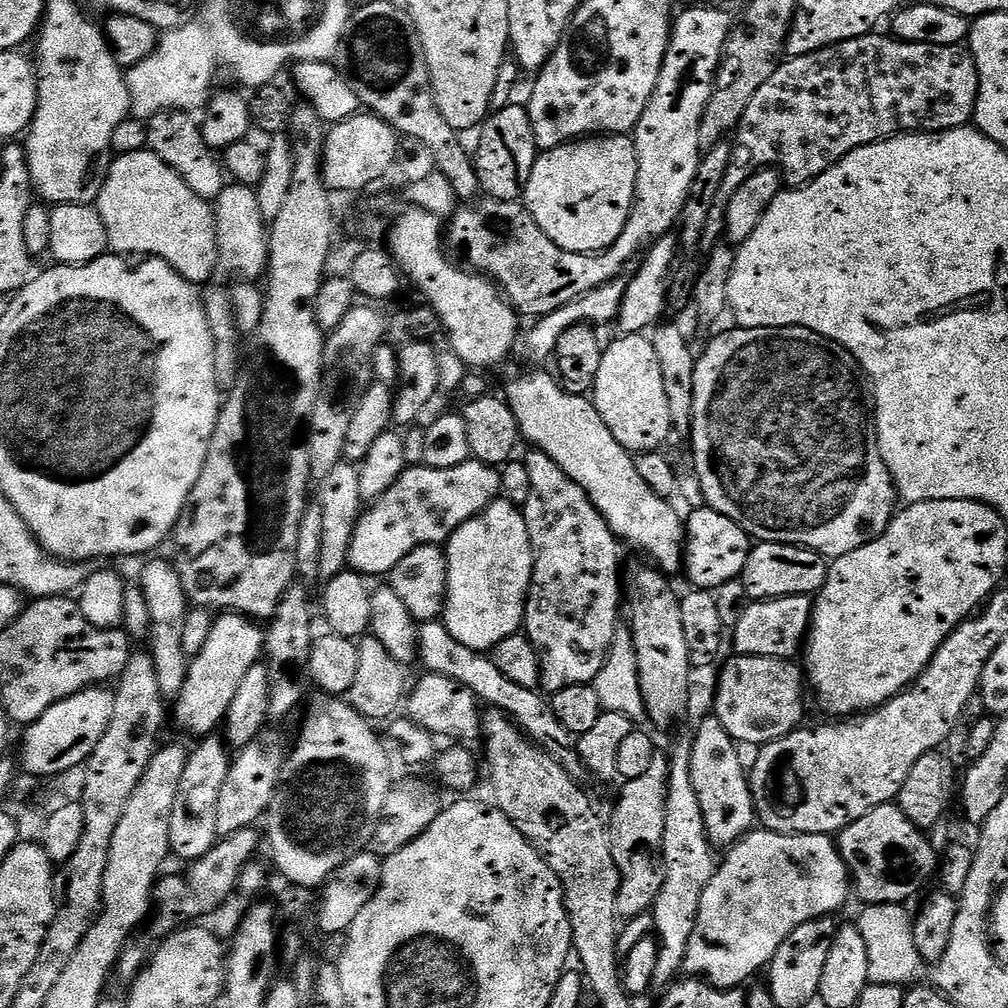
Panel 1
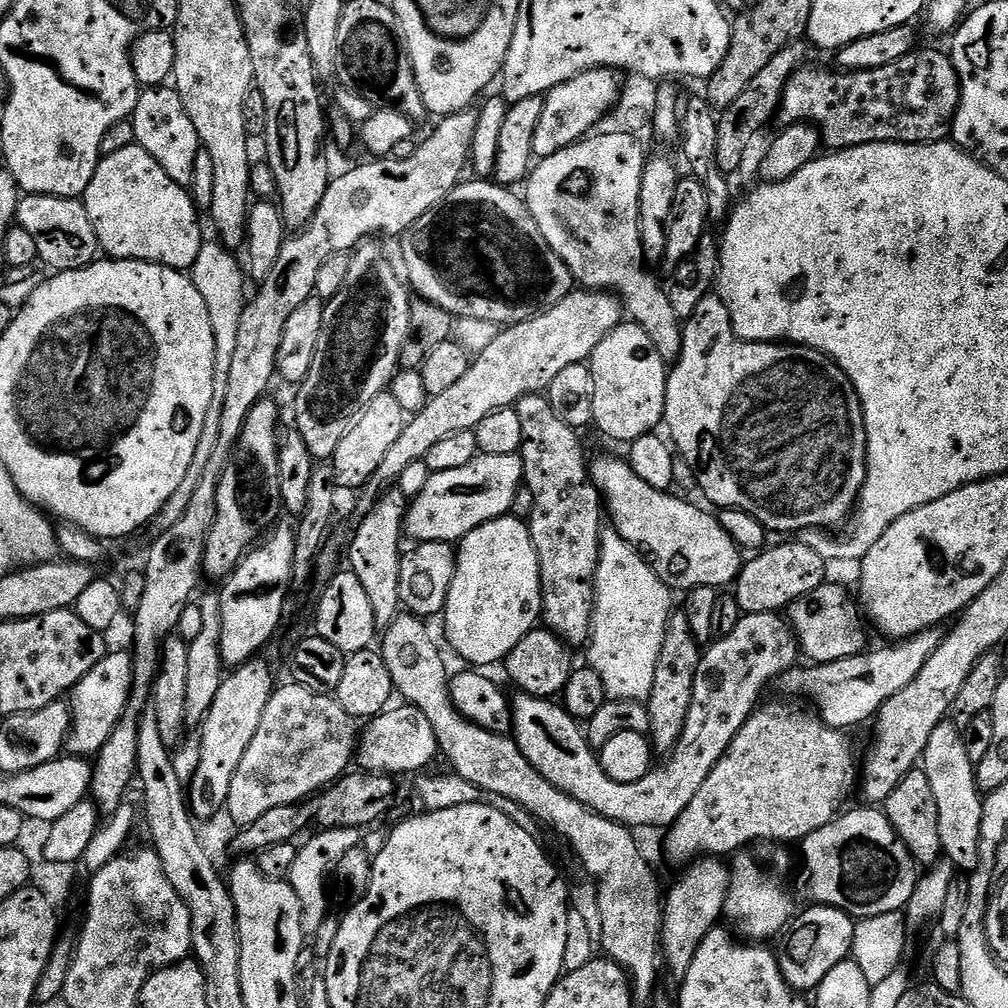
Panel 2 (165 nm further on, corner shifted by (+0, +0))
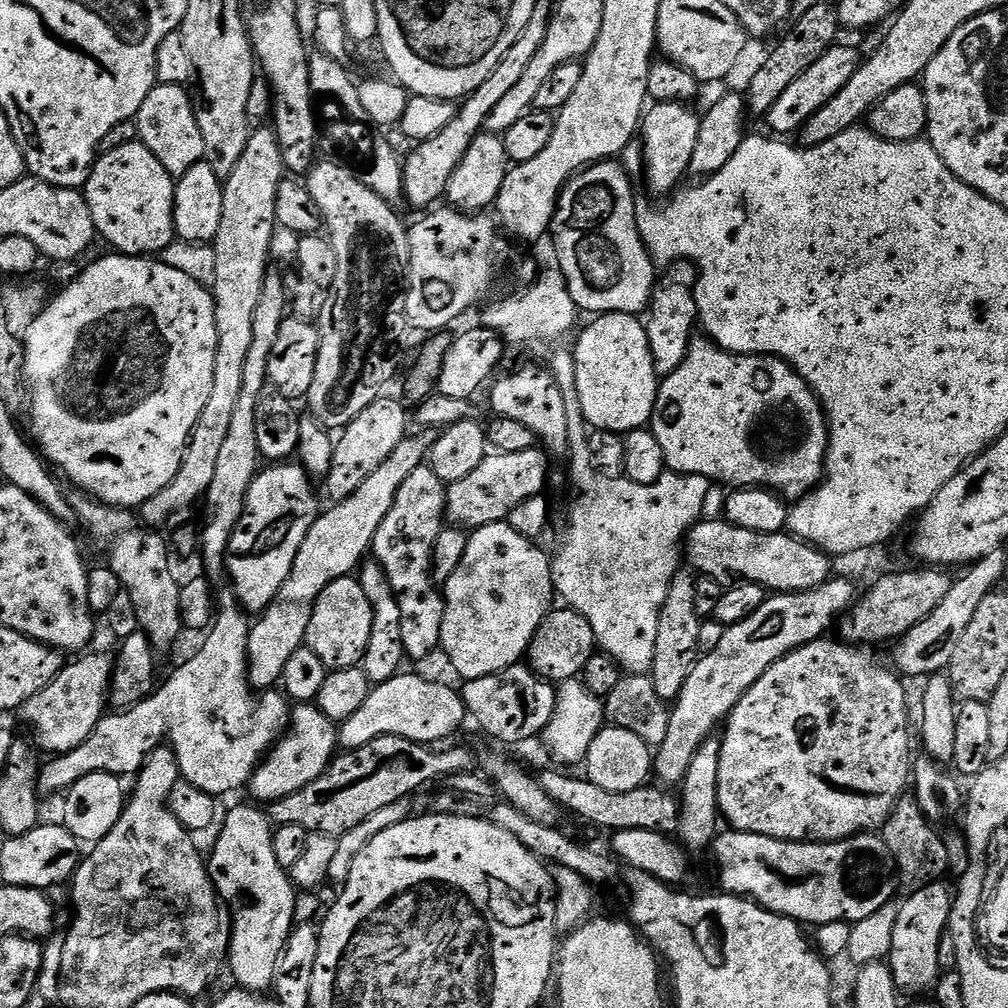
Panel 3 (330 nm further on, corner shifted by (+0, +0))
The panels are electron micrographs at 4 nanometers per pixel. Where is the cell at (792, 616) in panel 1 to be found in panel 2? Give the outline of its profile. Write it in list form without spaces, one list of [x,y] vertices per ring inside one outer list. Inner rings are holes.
[[[825,582],[815,588],[810,594],[802,594],[792,605],[786,609],[786,619],[792,626],[792,633],[796,636],[799,651],[805,661],[812,664],[829,664],[838,662],[847,656],[858,656],[869,647],[866,617],[855,599],[848,600],[848,592],[840,584]]]

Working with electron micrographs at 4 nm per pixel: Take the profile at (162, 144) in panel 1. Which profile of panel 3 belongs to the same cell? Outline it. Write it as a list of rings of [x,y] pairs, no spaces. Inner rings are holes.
[[[157,83],[155,88],[146,94],[146,102],[135,114],[136,134],[139,143],[145,144],[166,166],[166,170],[174,178],[179,178],[190,170],[190,166],[201,163],[205,159],[204,143],[202,142],[202,130],[198,126],[196,117],[196,104],[188,97],[189,89],[179,84]]]

